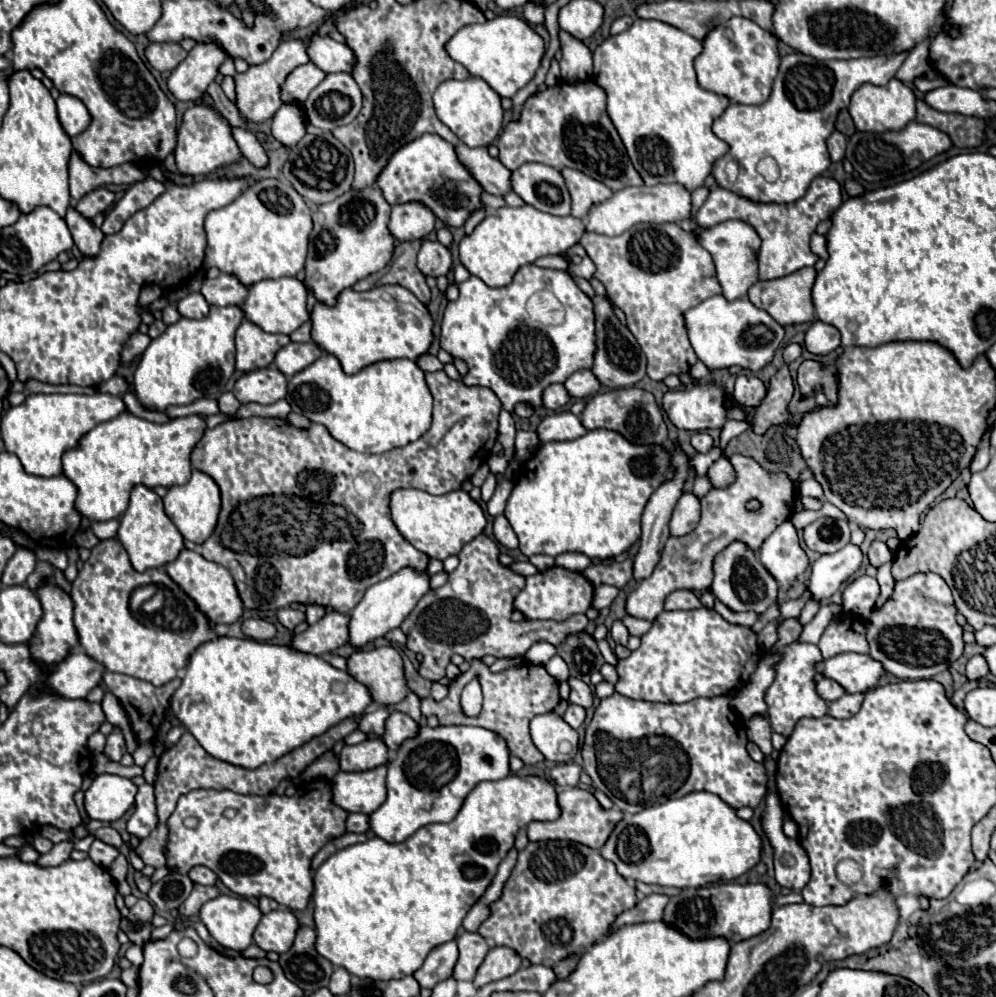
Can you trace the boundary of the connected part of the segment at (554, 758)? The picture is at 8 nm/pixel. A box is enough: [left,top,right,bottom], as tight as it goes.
[530,712,578,762]

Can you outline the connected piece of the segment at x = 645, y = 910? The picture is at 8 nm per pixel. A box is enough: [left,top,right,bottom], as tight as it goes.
[608,894,668,932]

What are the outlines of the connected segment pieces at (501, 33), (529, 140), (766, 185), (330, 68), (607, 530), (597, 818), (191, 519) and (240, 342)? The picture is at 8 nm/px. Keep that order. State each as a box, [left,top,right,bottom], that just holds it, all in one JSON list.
[[446,14,544,98],[498,80,642,192],[712,52,910,204],[306,32,356,74],[504,430,672,558],[528,788,622,850],[164,470,220,544],[236,320,280,372]]

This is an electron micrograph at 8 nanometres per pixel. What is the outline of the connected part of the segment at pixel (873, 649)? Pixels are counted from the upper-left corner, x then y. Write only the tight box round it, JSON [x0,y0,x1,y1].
[868,574,964,680]

